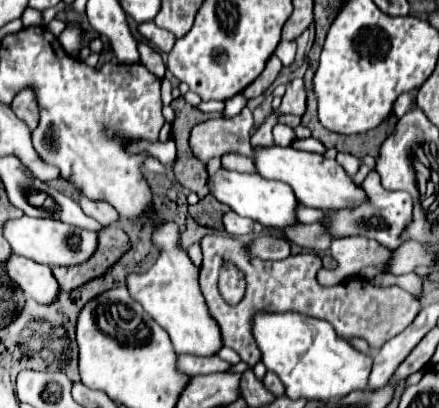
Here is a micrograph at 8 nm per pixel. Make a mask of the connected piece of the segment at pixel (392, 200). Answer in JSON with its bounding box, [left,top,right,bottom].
[328,171,412,249]

